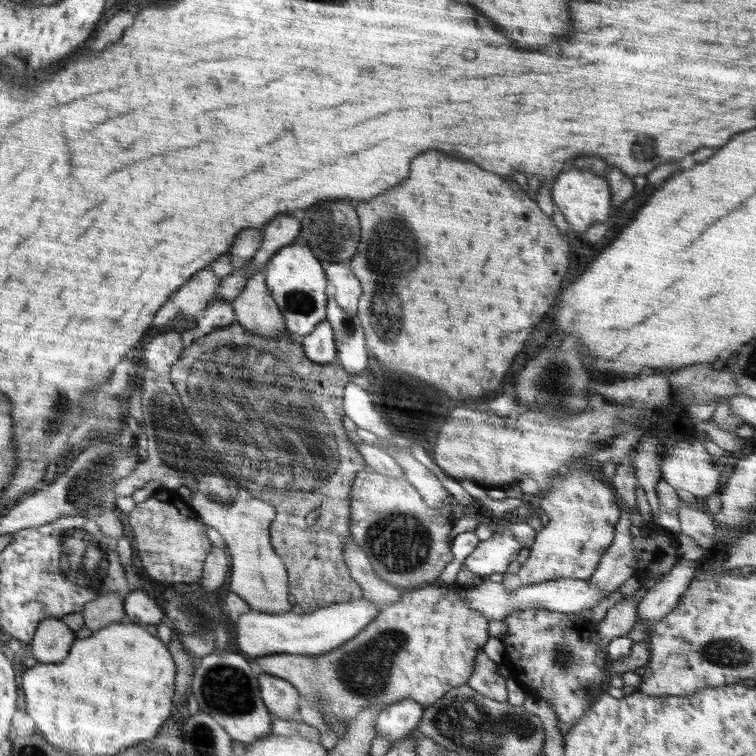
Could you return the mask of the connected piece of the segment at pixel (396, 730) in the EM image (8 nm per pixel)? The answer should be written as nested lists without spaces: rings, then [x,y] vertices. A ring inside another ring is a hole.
[[[403,698],[398,702],[384,707],[376,719],[376,734],[382,734],[388,738],[391,746],[395,742],[404,740],[408,735],[415,734],[420,719],[422,718],[424,707],[411,698]]]

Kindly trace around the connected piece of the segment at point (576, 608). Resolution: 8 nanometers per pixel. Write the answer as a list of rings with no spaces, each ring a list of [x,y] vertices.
[[[485,578],[483,583],[476,585],[474,589],[465,589],[463,599],[467,605],[481,612],[488,620],[503,620],[511,612],[526,610],[529,608],[547,608],[558,614],[579,614],[583,610],[590,610],[598,606],[605,598],[605,594],[599,591],[599,586],[591,585],[582,579],[558,579],[546,583],[530,584],[518,590],[507,590],[502,583],[493,583]]]

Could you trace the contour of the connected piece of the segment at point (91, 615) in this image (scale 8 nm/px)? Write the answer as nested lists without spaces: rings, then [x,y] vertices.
[[[107,592],[87,602],[81,611],[85,626],[94,632],[112,623],[125,622],[127,614],[124,612],[123,601],[122,594]]]

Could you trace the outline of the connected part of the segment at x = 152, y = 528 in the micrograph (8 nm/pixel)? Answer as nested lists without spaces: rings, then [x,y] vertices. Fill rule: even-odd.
[[[161,489],[145,502],[136,504],[128,516],[147,578],[168,587],[192,588],[200,581],[203,565],[213,545],[206,535],[207,525],[187,500],[180,499],[175,490]]]

